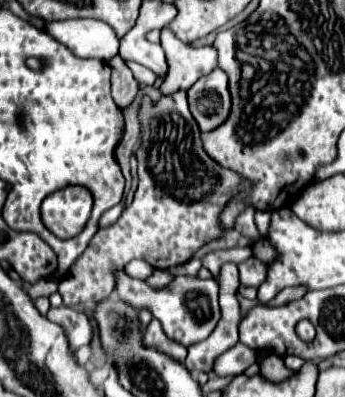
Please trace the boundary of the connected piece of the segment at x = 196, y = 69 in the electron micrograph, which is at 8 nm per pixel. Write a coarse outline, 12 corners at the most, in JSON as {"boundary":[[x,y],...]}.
{"boundary":[[161,31],[169,73],[161,95],[189,89],[217,67],[217,51]]}

